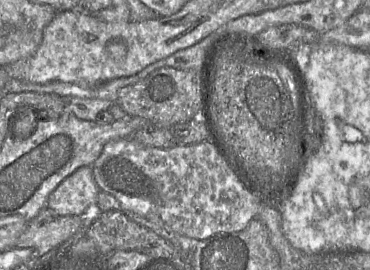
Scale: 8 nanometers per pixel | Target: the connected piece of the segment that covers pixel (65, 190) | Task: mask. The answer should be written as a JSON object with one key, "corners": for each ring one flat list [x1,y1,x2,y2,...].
{"corners":[[91,166,78,168,51,193,47,207,61,215,85,217,95,209,101,190]]}

